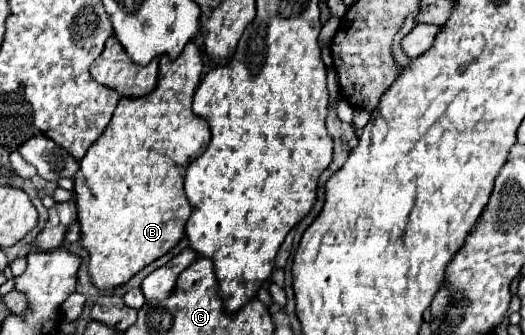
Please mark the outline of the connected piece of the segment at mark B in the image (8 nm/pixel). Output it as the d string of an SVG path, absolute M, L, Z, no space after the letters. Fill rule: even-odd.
M190 41L174 61L160 57L158 85L152 93L136 99L120 99L110 125L100 139L88 149L74 177L74 193L80 223L80 245L88 251L90 281L98 289L112 291L126 285L140 269L170 253L184 237L184 225L192 207L184 195L184 171L210 143L208 123L192 113L192 97L202 75L202 55Z

